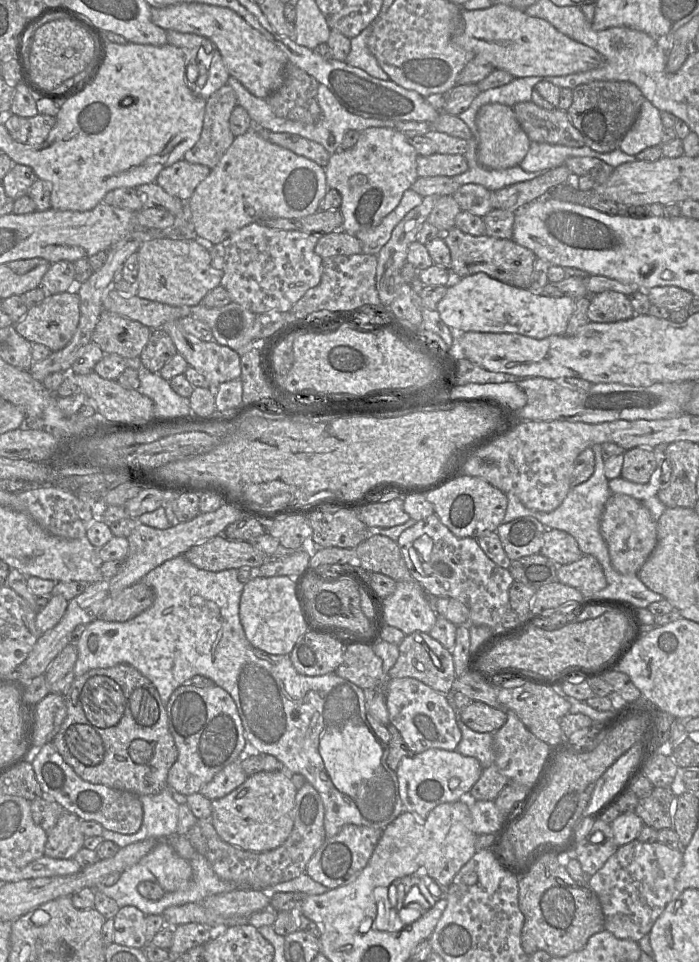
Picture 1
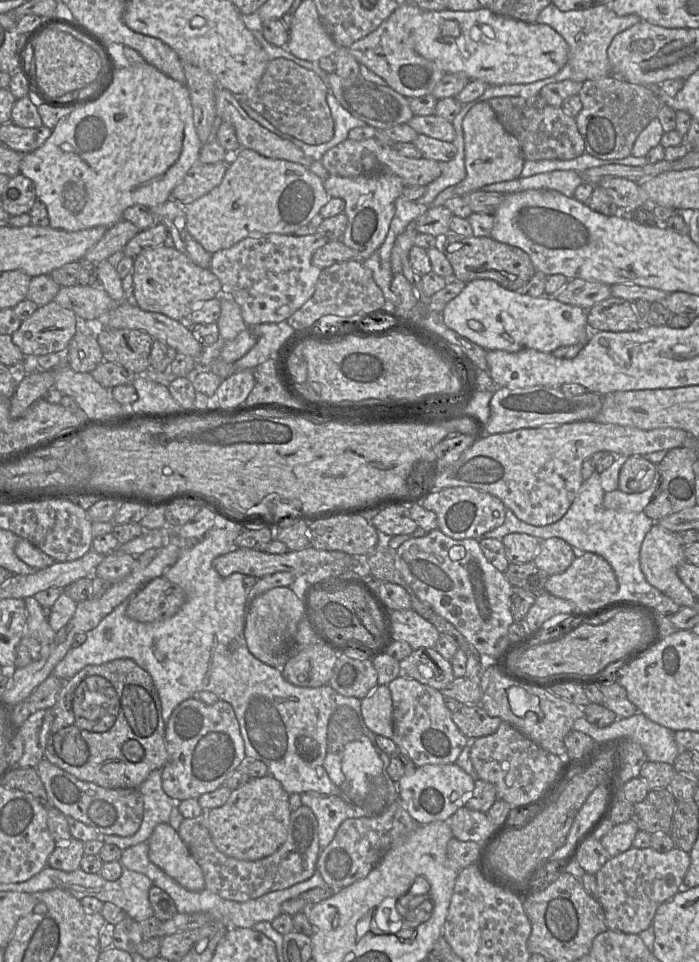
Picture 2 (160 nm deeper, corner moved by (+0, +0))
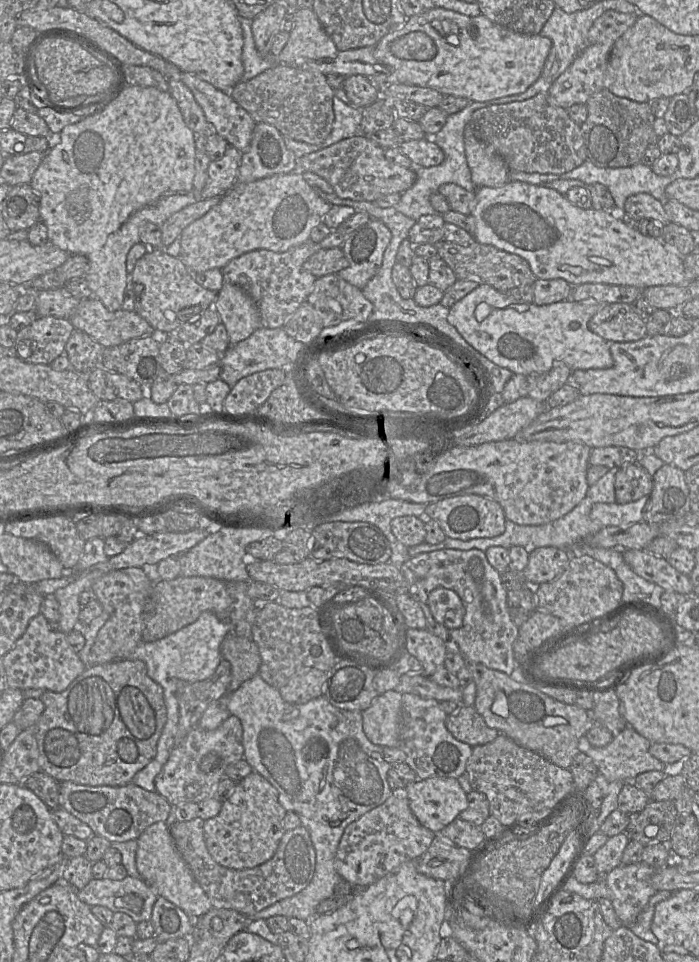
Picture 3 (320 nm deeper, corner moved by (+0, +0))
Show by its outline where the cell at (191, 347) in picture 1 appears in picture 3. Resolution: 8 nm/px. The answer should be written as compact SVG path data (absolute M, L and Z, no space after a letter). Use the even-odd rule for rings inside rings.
M93 296L81 299L69 320L75 330L87 333L104 348L157 334L154 328L136 311L124 309L110 311Z

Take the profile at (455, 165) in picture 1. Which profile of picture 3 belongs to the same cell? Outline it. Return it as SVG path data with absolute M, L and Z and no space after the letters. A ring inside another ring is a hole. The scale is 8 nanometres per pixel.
M357 134L297 159L295 172L308 171L317 174L326 180L342 199L374 202L390 194L402 194L416 181L414 168L391 163L384 153L385 149L378 144L363 134Z

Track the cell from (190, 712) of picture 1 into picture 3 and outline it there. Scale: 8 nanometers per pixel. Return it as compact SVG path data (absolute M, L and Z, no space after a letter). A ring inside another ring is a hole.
M230 715L215 730L206 731L199 727L193 728L184 740L172 749L167 762L155 778L155 791L164 797L172 807L214 798L219 782L225 777L225 769L243 758L242 732L241 722L234 715Z

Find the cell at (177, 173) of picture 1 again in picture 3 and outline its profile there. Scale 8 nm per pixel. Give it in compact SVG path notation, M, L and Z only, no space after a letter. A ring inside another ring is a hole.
M228 146L221 159L211 161L208 167L208 180L199 198L208 199L227 193L237 183L241 160L242 153Z

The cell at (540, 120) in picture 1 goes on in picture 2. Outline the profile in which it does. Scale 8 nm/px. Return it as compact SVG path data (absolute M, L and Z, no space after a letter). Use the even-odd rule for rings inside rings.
M539 94L529 98L502 96L487 101L495 112L504 129L519 142L525 160L571 160L585 153L575 118L568 115L561 107L550 106Z

